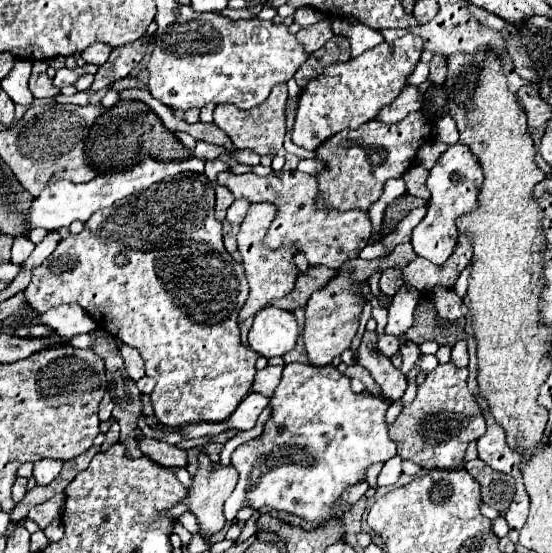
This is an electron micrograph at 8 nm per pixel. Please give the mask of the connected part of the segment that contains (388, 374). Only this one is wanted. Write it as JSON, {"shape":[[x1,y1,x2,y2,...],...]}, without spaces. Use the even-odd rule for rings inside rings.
{"shape":[[364,332,358,350,354,350,354,356,358,358,358,364,362,364,372,374,372,378,376,378,378,386,382,388,384,398,390,402,396,402,406,392,408,382,406,382,404,374,392,366,390,358,386,358,376,348,376,344,378,344,378,334]]}

